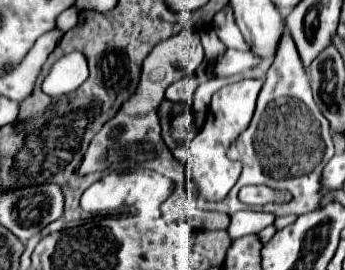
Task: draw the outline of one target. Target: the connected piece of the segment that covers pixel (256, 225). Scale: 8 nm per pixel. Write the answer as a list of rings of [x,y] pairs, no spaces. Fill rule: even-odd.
[[[242,210],[232,216],[232,222],[228,226],[228,234],[232,238],[248,236],[248,234],[258,234],[266,226],[270,226],[276,220],[276,214],[260,212],[260,210]]]

